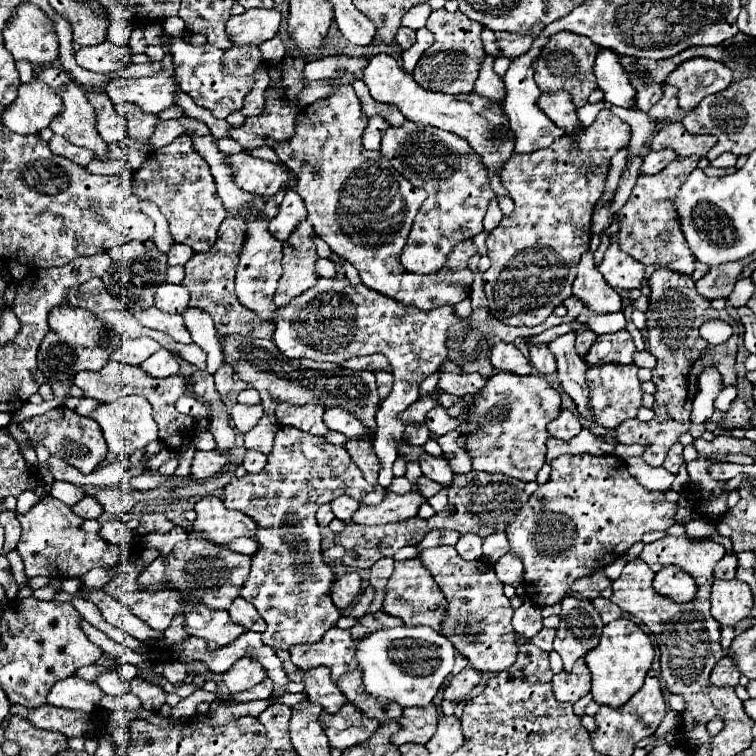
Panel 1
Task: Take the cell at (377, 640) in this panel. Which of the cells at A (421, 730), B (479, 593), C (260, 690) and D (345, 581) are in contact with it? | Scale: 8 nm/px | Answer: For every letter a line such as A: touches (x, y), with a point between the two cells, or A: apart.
A: touches (417, 706)
B: touches (448, 640)
C: apart
D: apart

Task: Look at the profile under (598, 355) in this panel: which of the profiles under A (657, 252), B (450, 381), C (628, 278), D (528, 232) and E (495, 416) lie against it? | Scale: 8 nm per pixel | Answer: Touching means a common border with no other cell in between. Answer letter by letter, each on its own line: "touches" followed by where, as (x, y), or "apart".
A: apart
B: apart
C: apart
D: apart
E: apart

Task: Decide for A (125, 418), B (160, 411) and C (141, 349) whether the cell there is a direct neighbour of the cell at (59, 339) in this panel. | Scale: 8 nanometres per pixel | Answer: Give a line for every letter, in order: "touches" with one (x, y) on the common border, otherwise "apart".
A: apart
B: touches (91, 370)
C: touches (115, 349)

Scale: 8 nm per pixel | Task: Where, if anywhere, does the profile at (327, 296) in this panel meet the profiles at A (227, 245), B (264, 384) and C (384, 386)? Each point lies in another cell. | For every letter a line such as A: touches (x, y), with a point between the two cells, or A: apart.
A: touches (275, 327)
B: touches (303, 358)
C: touches (391, 387)

